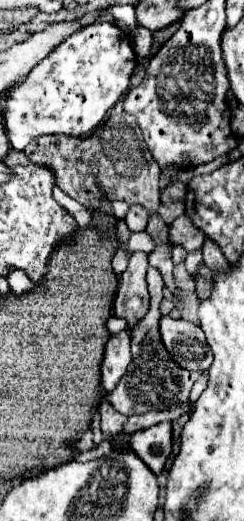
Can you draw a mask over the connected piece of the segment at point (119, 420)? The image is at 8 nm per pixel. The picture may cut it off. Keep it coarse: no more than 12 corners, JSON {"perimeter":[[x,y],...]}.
{"perimeter":[[106,401],[100,405],[102,433],[120,433],[126,415],[114,411]]}

